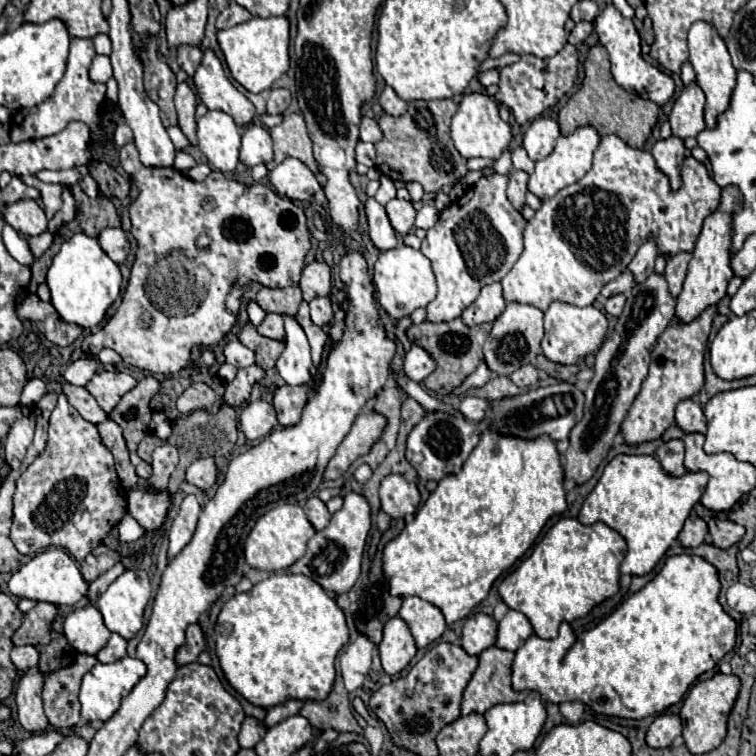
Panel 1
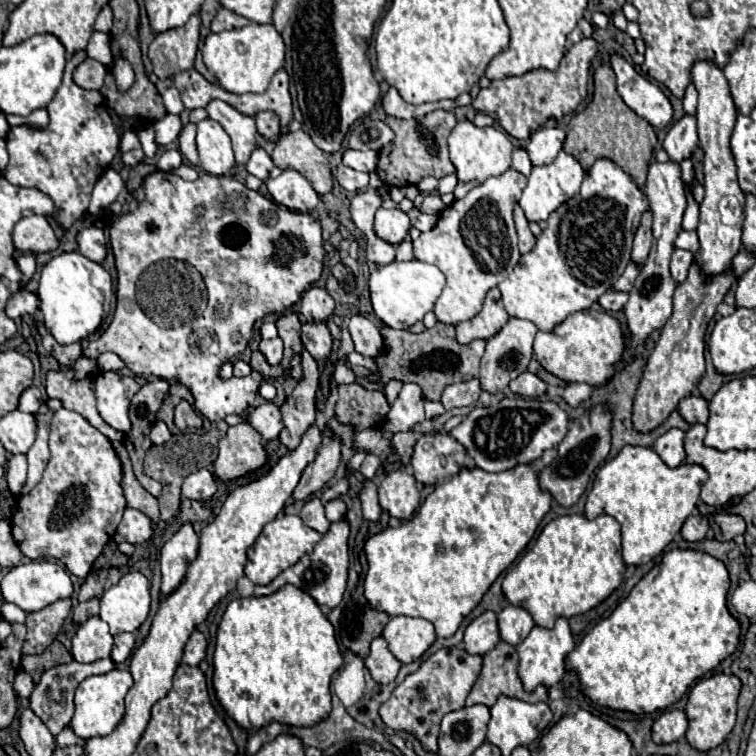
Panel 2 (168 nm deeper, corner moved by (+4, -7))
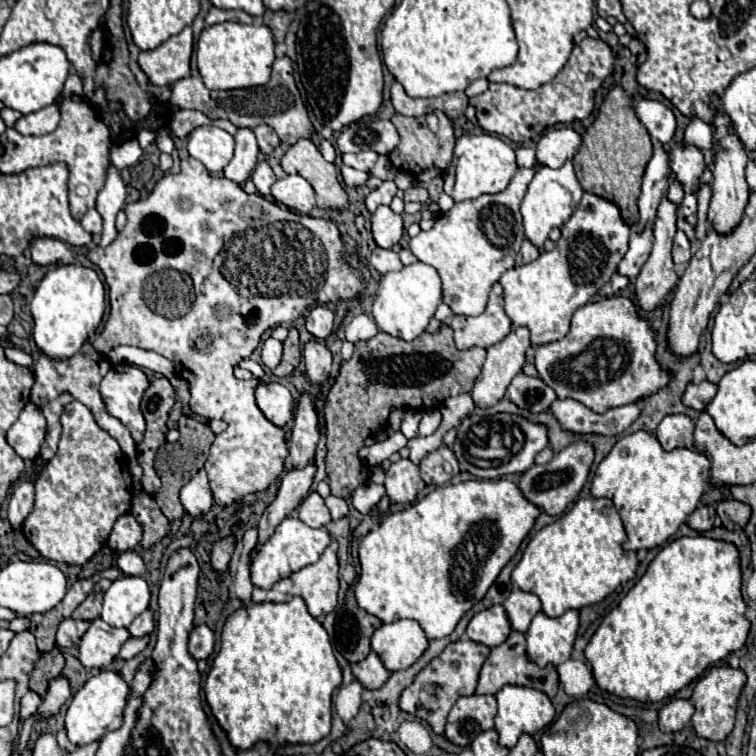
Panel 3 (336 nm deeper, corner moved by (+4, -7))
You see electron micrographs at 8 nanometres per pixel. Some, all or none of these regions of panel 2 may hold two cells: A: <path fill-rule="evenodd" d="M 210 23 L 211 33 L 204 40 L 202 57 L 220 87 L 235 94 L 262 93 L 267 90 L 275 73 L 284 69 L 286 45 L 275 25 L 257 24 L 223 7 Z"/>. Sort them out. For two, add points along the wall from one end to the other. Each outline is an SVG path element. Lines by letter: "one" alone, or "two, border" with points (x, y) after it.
A: two, border (250, 22), (235, 29), (211, 33)

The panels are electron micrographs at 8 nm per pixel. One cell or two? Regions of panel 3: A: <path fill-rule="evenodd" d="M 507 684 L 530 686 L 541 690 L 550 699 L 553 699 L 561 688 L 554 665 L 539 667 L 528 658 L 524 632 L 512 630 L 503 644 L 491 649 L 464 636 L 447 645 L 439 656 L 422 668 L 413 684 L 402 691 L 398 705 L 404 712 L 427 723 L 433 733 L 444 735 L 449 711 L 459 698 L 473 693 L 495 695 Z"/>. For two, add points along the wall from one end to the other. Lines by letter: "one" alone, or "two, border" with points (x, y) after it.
A: two, border (490, 649), (479, 671), (475, 686), (476, 692)

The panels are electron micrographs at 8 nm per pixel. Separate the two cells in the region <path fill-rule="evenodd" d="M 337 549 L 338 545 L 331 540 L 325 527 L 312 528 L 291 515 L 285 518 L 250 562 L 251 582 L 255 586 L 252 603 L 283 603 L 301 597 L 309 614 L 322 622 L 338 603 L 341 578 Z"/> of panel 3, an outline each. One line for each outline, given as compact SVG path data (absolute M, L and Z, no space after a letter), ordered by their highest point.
M290 515L279 523L275 533L261 545L260 552L250 562L250 577L253 586L269 590L276 582L288 578L293 572L299 571L309 564L316 564L331 541L330 534L325 527L312 528L299 517L295 518Z
M331 541L331 544L325 548L323 554L319 557L319 561L316 564L309 564L301 570L293 572L288 578L283 578L280 582L276 582L269 590L263 588L257 588L256 586L252 591L252 603L283 603L289 602L295 597L301 597L307 605L309 614L316 618L317 621L322 622L325 616L332 612L338 601L337 594L340 590L340 568L338 564L338 545L335 541Z

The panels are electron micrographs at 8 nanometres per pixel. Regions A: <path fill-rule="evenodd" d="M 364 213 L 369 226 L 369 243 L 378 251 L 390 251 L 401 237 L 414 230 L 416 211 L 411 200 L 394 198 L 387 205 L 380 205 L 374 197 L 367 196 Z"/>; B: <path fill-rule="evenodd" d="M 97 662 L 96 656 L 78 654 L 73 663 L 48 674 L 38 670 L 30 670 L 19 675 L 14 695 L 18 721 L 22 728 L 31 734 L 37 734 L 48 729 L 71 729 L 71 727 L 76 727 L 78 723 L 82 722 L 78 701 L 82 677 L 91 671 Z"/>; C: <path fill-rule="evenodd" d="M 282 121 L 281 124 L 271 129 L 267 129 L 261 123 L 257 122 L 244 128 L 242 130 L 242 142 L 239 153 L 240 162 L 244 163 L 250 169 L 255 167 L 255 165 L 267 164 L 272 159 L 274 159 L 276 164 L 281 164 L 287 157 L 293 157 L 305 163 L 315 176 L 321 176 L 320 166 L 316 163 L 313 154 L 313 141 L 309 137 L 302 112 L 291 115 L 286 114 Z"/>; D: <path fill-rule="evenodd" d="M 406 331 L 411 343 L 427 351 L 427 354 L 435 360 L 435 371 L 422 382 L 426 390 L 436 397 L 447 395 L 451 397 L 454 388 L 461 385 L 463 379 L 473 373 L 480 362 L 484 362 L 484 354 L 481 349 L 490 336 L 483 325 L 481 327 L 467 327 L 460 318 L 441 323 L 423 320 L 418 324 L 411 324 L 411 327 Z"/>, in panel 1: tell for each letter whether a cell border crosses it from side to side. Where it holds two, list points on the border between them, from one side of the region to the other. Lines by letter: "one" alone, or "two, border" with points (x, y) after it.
A: two, border (384, 205), (386, 217), (399, 238)
B: two, border (46, 674), (41, 687), (41, 698), (43, 712), (51, 728)
C: two, border (269, 129), (273, 144), (274, 158)
D: one

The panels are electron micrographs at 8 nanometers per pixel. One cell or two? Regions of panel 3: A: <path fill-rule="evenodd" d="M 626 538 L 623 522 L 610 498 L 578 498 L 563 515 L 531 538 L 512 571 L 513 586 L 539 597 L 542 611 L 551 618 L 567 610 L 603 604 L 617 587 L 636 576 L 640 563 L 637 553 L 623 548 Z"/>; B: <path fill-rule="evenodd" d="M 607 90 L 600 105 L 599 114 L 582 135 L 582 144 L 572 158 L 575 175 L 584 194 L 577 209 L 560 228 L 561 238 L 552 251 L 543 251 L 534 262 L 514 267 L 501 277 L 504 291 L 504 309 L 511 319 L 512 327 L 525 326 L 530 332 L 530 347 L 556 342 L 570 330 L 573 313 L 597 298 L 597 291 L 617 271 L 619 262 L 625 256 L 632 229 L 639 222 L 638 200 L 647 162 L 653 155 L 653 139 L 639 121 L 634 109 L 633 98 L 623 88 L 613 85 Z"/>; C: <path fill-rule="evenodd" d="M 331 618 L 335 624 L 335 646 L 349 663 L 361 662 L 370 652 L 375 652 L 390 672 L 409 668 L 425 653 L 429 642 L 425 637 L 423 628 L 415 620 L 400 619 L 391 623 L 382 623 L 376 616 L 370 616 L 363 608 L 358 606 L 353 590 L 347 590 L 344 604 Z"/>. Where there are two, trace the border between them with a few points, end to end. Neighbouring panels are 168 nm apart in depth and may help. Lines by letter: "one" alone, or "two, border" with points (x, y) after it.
A: one
B: two, border (584, 192), (588, 191), (612, 201), (617, 206), (621, 217), (633, 227)
C: two, border (382, 623), (370, 636), (369, 645), (372, 651)

